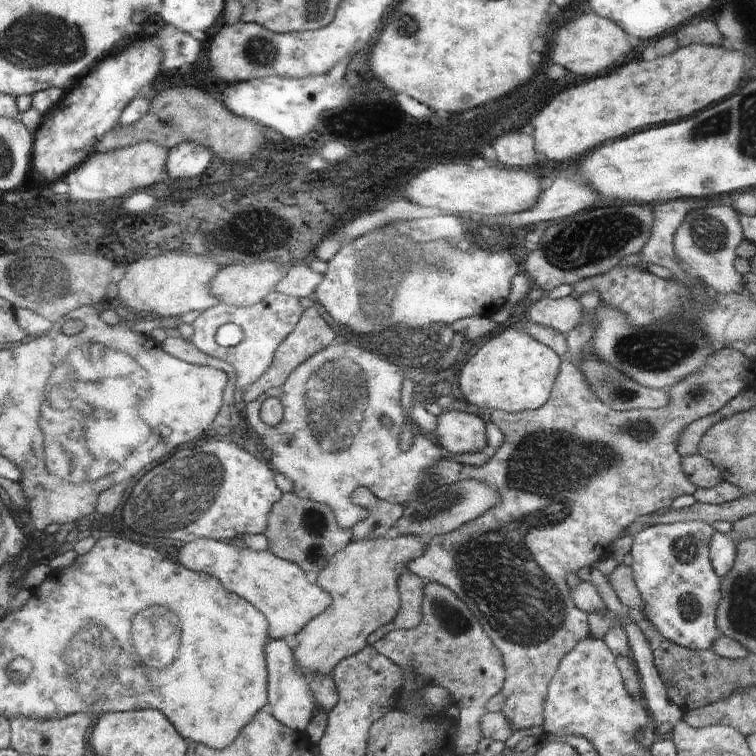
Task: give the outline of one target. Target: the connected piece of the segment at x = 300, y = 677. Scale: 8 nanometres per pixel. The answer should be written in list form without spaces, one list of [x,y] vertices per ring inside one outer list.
[[[270,640],[270,674],[268,674],[268,702],[277,718],[289,729],[304,733],[313,717],[315,702],[306,675],[296,666],[293,650],[284,640]]]

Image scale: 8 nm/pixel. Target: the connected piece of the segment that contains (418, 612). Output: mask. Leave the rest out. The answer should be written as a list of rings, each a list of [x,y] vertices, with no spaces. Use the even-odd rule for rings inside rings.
[[[404,568],[398,580],[398,594],[401,600],[400,612],[394,620],[378,628],[369,636],[368,642],[374,644],[378,639],[384,638],[390,631],[407,631],[422,624],[422,602],[425,592],[424,580],[413,572]]]

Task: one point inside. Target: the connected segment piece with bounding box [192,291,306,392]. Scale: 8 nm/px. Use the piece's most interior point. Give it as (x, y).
(265, 326)

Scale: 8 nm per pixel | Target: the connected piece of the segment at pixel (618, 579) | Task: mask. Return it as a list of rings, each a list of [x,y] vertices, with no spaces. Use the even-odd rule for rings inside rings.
[[[618,565],[607,578],[612,590],[614,590],[616,596],[625,607],[642,609],[644,598],[642,598],[640,590],[637,588],[637,582],[631,566]]]

